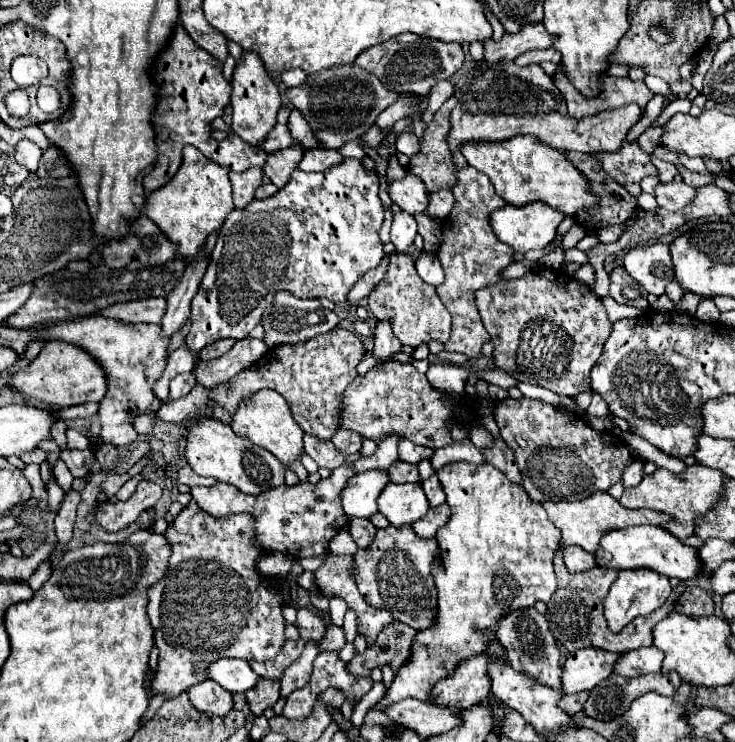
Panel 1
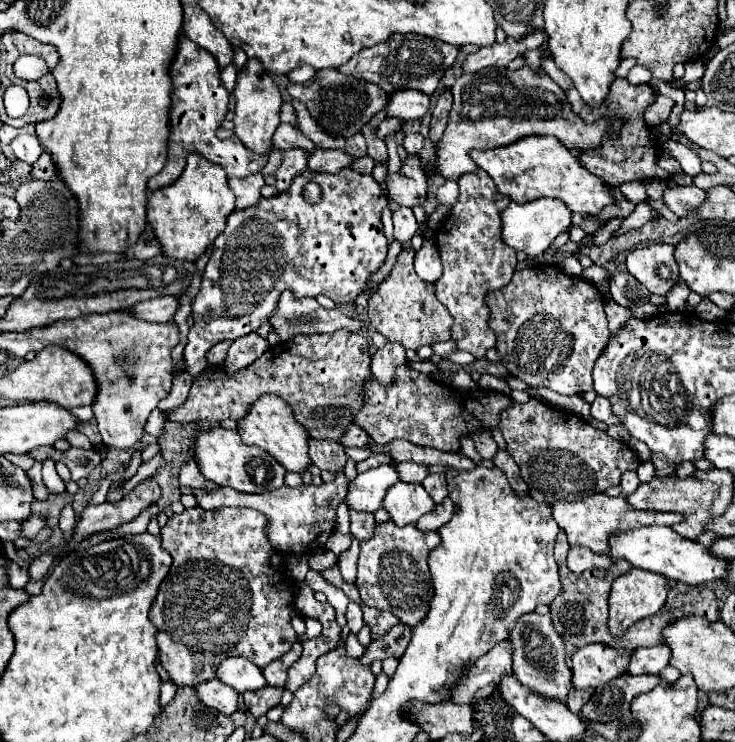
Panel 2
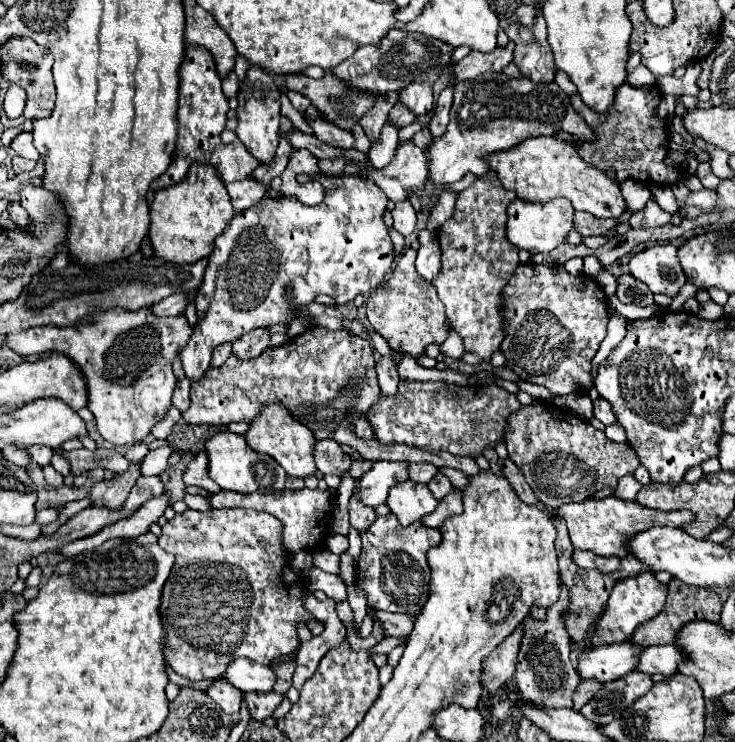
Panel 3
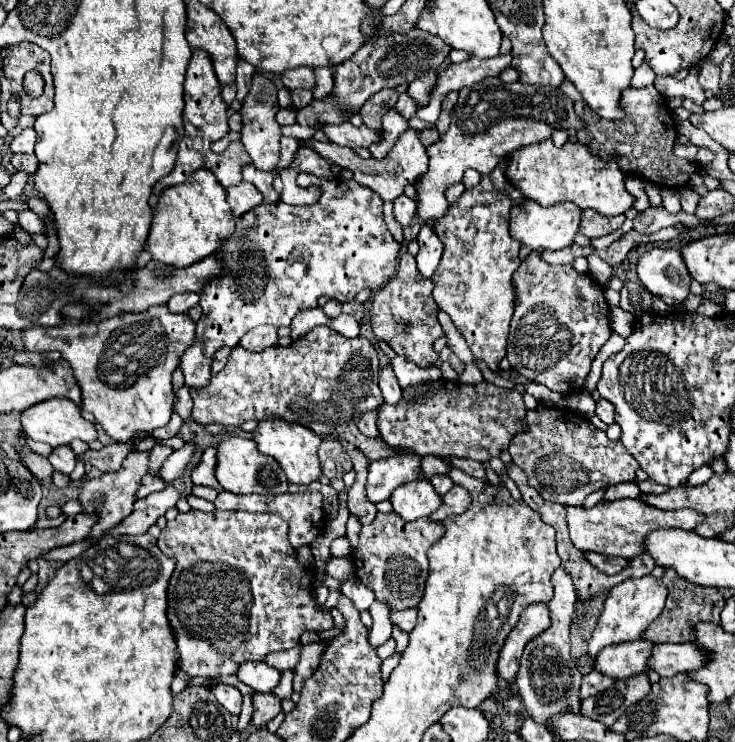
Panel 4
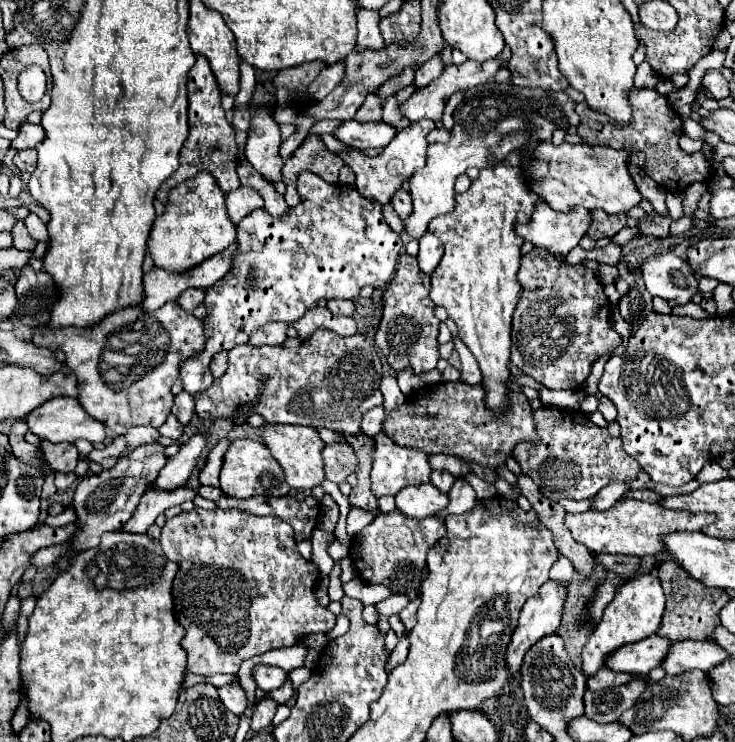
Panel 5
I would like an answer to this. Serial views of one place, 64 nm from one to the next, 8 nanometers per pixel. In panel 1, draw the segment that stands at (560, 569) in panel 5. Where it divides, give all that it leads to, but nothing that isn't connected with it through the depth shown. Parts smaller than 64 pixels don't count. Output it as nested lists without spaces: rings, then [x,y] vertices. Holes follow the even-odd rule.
[[[534,608],[510,612],[506,618],[498,622],[498,638],[508,652],[508,662],[516,672],[528,672],[528,676],[536,676],[536,680],[544,680],[548,688],[556,688],[560,692],[560,648],[556,638],[548,628],[548,620],[538,614]]]

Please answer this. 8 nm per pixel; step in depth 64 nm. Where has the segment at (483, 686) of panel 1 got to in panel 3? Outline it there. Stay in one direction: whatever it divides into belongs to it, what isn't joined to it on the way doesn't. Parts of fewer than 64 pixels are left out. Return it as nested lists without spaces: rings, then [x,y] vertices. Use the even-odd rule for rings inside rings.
[[[520,624],[516,628],[516,632],[512,632],[512,636],[508,636],[508,640],[504,640],[484,660],[484,690],[494,692],[502,684],[512,682],[514,670],[516,670],[516,656],[520,650],[518,646],[522,640],[522,630],[524,630],[524,624]]]

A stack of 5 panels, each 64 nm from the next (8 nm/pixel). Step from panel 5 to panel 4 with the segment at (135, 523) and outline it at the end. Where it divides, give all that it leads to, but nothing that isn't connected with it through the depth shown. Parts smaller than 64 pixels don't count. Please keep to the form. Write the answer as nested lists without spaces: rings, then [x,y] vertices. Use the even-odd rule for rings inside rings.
[[[168,484],[164,490],[152,492],[152,496],[148,496],[144,500],[138,500],[134,504],[134,512],[106,534],[112,534],[112,536],[144,534],[144,532],[148,532],[148,528],[152,524],[156,524],[156,520],[160,516],[164,516],[164,512],[168,508],[174,508],[180,498],[182,498],[182,494],[172,484]]]

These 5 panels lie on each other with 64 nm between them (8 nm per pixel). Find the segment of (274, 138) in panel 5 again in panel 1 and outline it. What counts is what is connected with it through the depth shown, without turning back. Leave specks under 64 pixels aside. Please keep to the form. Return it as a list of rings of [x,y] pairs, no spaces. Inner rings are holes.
[[[244,52],[242,60],[236,64],[234,76],[232,76],[232,130],[238,134],[244,142],[252,146],[260,146],[268,132],[276,126],[276,114],[280,110],[280,94],[278,86],[268,76],[260,56],[256,52]]]

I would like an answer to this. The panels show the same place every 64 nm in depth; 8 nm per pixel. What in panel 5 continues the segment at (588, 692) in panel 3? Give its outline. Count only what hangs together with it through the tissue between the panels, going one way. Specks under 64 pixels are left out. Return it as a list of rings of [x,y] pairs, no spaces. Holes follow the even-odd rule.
[[[602,668],[596,676],[588,678],[588,688],[590,690],[606,690],[612,686],[620,686],[620,684],[628,684],[628,680],[634,680],[632,674],[624,674],[624,672],[612,672],[610,668]]]

